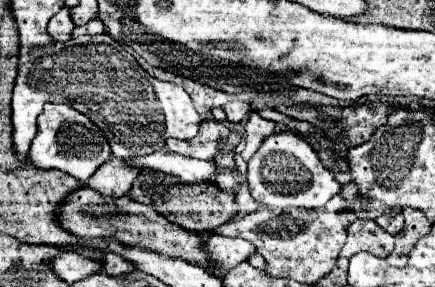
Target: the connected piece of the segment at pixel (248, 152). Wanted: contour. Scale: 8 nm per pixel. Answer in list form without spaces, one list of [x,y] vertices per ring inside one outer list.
[[[251,113],[249,119],[247,119],[247,123],[245,123],[245,135],[247,135],[247,139],[245,139],[245,149],[243,149],[241,157],[245,161],[249,161],[249,157],[259,149],[261,139],[265,135],[273,133],[275,129],[277,129],[277,125],[273,121],[265,121],[257,113]]]

